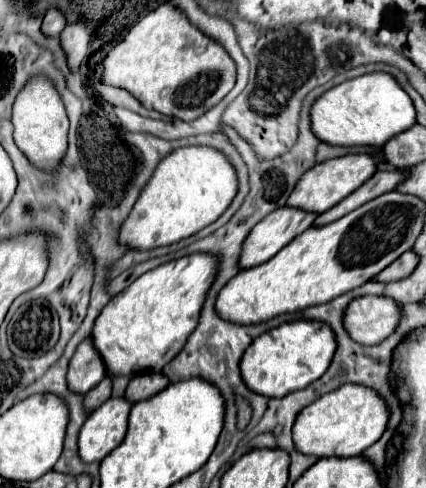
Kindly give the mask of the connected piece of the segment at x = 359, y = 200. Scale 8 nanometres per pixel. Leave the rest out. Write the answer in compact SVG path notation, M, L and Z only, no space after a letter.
M395 170L395 172L375 172L363 186L359 186L347 198L343 198L341 202L337 202L331 210L321 212L315 218L313 226L325 226L329 222L339 220L341 216L345 216L351 210L363 206L365 202L369 202L369 200L385 194L385 192L391 192L395 188L395 184L399 184L399 180L403 180L403 172L399 172L399 170Z

